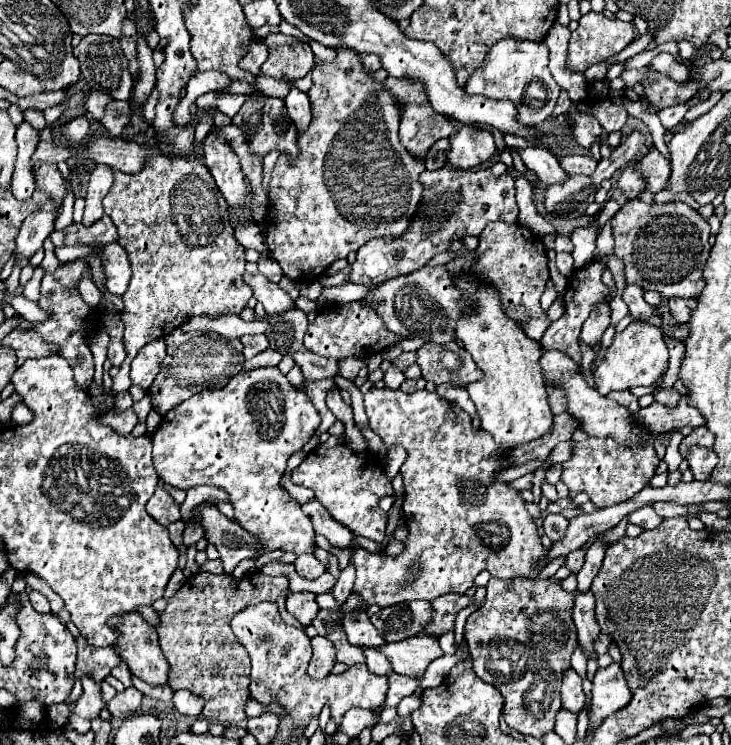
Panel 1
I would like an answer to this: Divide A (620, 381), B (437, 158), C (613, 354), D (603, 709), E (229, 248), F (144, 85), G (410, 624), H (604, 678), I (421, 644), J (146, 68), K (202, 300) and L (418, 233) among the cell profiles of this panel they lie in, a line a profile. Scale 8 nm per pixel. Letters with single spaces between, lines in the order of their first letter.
A C
B
D H
E K
F J
G
I
L

